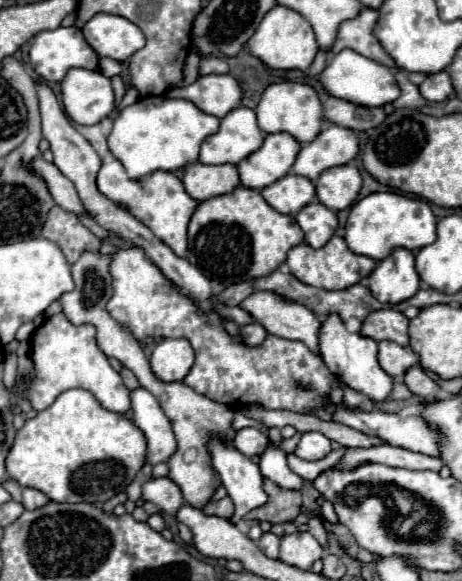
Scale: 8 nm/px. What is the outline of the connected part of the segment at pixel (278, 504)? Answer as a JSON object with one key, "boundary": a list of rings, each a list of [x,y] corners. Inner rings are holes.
{"boundary":[[[264,480],[264,492],[268,494],[268,502],[260,508],[248,512],[244,520],[268,520],[270,524],[294,520],[300,512],[300,492],[298,490],[282,490],[274,486],[274,482]]]}

